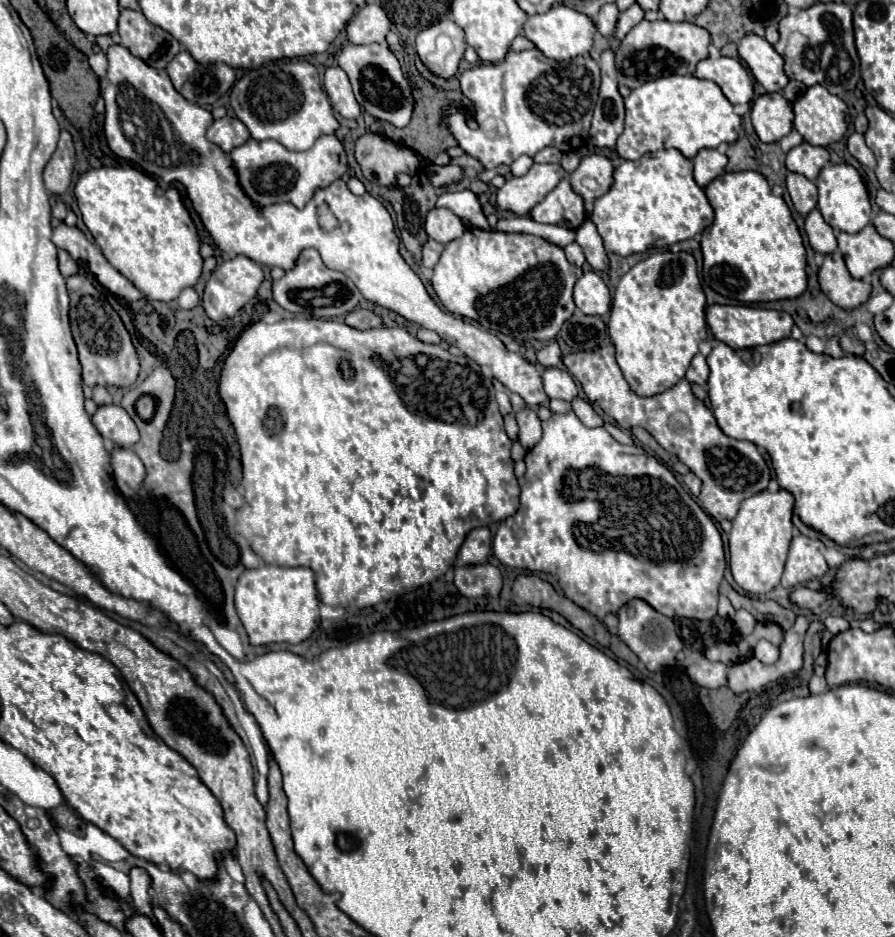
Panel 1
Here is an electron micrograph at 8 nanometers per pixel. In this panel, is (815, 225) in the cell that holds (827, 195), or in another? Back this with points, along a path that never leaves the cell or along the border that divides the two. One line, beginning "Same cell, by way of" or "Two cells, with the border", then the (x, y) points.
Two cells, with the border (817, 208), (820, 210), (824, 221), (832, 229), (835, 229), (836, 232)

